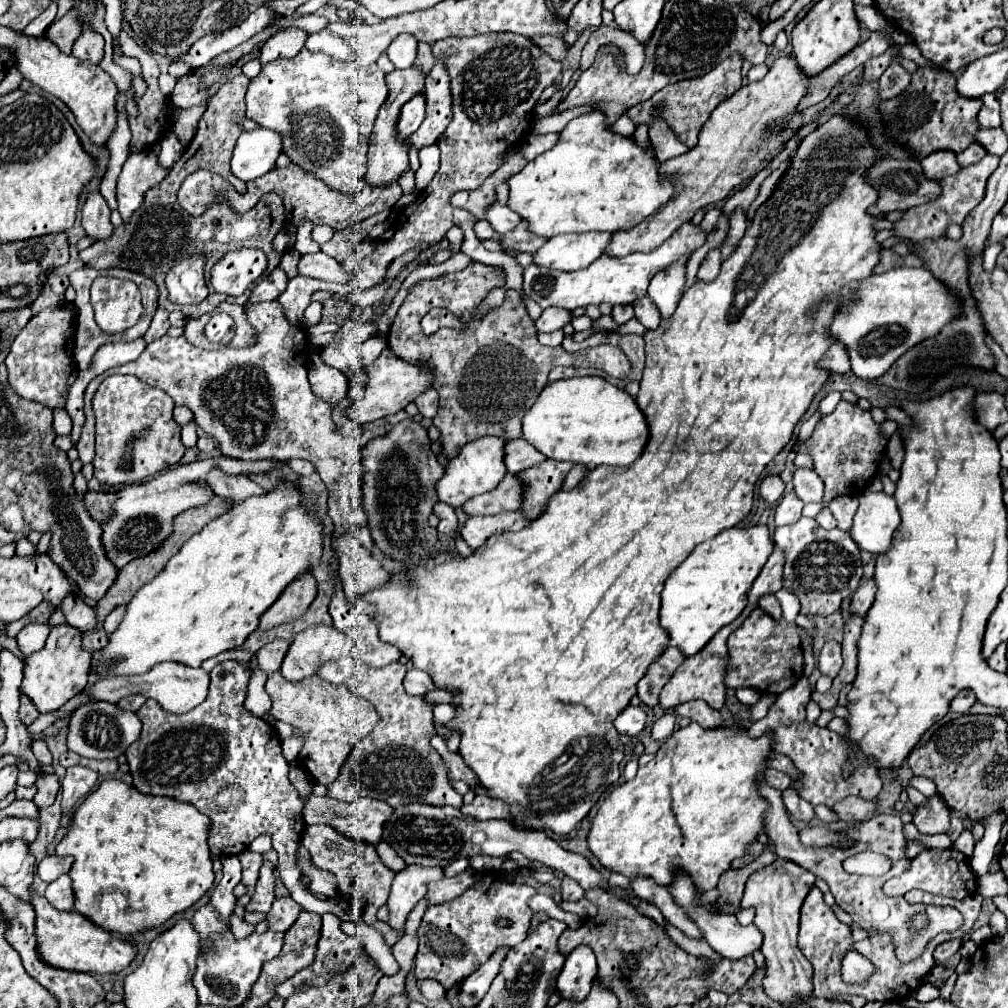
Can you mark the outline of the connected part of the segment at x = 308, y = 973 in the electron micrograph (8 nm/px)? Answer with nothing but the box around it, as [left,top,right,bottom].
[277,914,375,998]

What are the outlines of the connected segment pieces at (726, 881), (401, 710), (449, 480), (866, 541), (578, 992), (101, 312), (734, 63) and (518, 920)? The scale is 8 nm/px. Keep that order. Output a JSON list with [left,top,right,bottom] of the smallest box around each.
[[711,846,775,914],[327,662,463,808],[435,436,507,508],[851,492,901,554],[557,946,595,1002],[91,276,143,334],[627,52,743,148],[415,874,535,990]]

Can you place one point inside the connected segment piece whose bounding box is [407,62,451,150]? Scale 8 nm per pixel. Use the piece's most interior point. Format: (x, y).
(437, 94)

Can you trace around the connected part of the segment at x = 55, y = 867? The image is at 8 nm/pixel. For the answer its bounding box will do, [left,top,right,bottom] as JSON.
[37,856,73,882]

